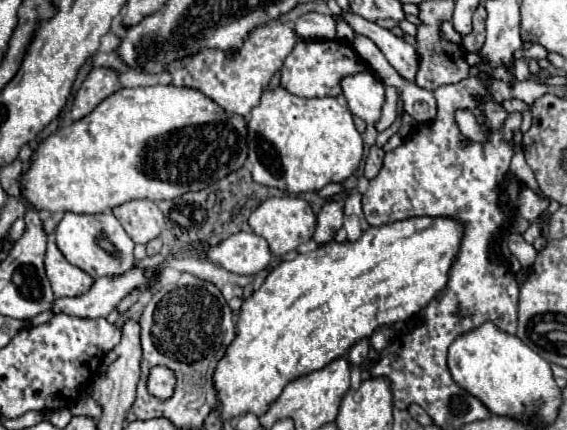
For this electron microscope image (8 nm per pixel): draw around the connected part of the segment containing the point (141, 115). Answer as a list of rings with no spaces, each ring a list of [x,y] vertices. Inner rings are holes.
[[[158,84],[158,86],[146,86],[146,88],[120,88],[118,92],[114,92],[106,100],[102,100],[88,116],[60,128],[58,132],[50,134],[46,140],[40,142],[26,172],[20,176],[20,190],[22,190],[22,198],[26,204],[34,204],[34,208],[46,210],[50,214],[66,214],[66,212],[98,214],[98,212],[112,210],[128,200],[136,200],[136,198],[146,198],[146,200],[158,202],[158,200],[178,198],[178,196],[192,192],[192,190],[208,188],[210,184],[218,182],[218,178],[224,178],[226,174],[242,168],[244,162],[246,162],[246,124],[242,122],[242,116],[240,116],[240,126],[230,126],[230,114],[226,114],[218,104],[214,104],[210,98],[206,98],[200,90],[176,88],[170,84],[168,86]]]

